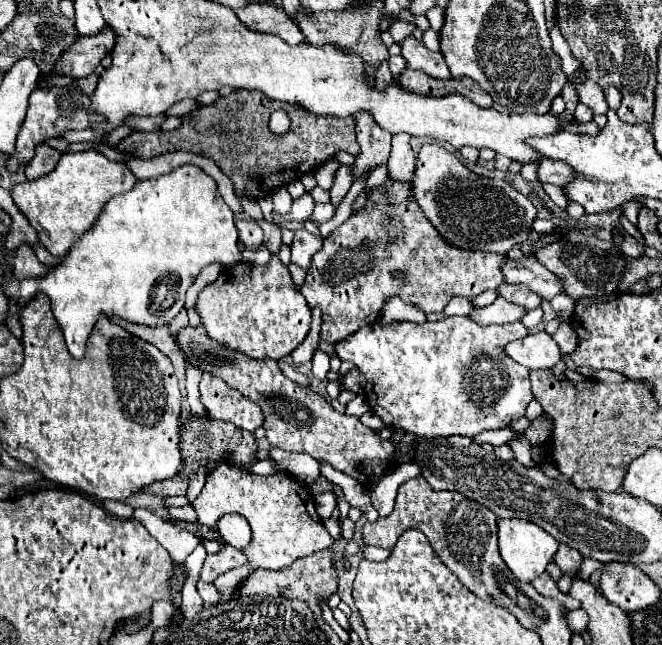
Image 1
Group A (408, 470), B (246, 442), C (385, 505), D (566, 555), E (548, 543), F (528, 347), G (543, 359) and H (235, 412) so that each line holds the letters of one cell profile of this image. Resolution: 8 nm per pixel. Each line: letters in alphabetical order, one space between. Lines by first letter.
A C
B
D
E
F G
H

